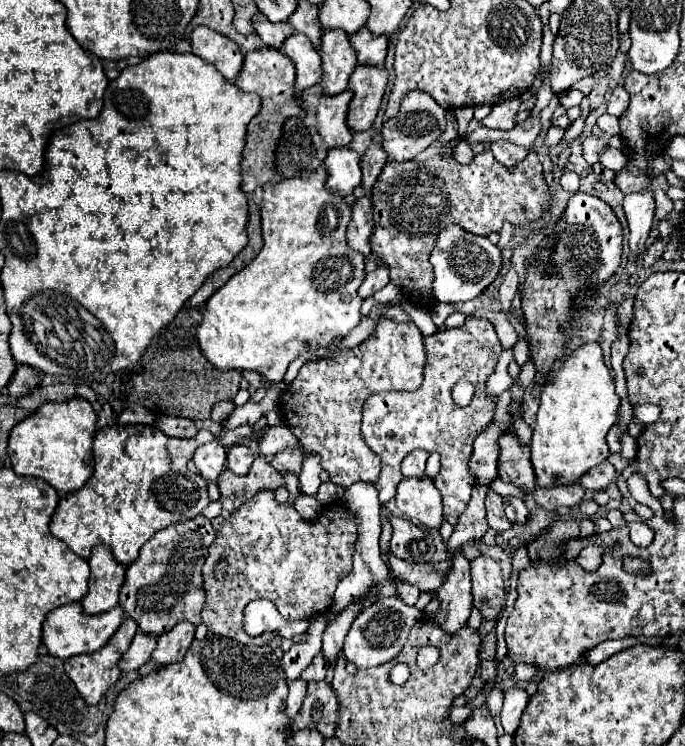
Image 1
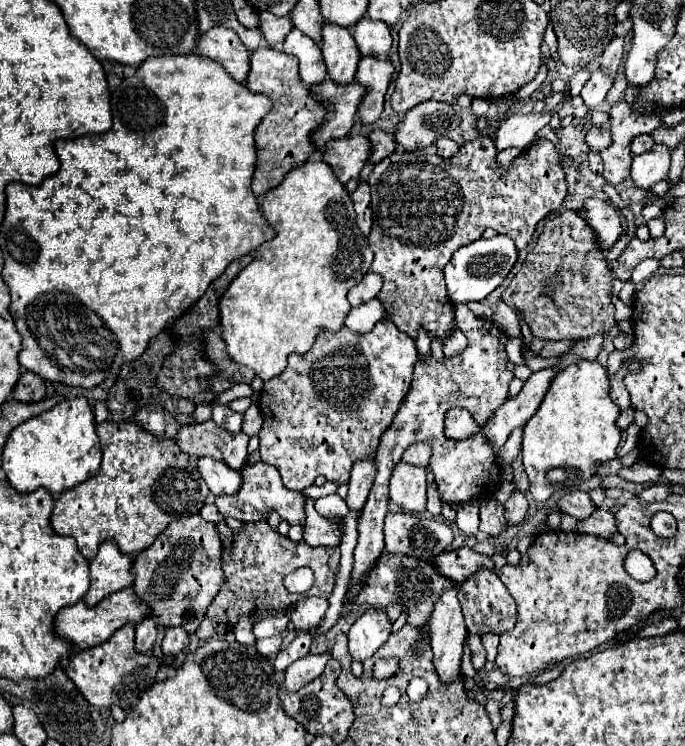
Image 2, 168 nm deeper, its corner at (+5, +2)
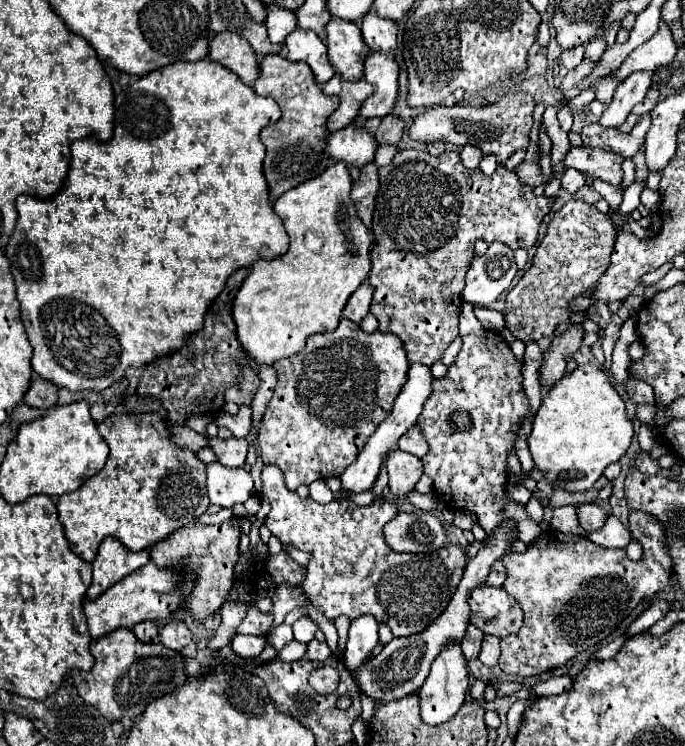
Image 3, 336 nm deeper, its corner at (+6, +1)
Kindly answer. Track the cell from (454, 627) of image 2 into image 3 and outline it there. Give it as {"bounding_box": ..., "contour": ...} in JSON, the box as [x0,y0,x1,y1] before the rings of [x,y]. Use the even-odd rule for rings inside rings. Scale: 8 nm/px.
{"bounding_box":[419,642,469,726],"contour":[[[449,642],[441,650],[441,654],[435,658],[435,662],[431,666],[431,672],[429,672],[425,684],[419,690],[423,722],[427,722],[431,726],[447,722],[459,710],[459,706],[465,702],[465,694],[469,690],[469,676],[467,676],[467,672],[469,672],[467,660],[465,660],[465,656],[461,652],[459,642]]]}

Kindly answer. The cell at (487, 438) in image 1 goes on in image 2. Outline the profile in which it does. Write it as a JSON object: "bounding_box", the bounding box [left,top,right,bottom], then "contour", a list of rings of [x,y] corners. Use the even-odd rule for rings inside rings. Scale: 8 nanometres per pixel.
{"bounding_box":[484,369,556,451],"contour":[[[542,369],[532,373],[522,391],[508,399],[492,417],[492,421],[488,421],[488,425],[484,425],[484,433],[488,435],[488,439],[492,439],[494,449],[500,451],[502,445],[506,443],[506,439],[510,437],[512,429],[524,425],[540,407],[552,379],[556,377],[554,369]]]}

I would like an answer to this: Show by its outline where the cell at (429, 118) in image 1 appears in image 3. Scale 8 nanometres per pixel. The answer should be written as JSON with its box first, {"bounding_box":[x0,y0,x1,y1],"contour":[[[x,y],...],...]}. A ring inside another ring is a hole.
{"bounding_box":[409,92,535,162],"contour":[[[517,92],[513,96],[503,96],[495,104],[487,104],[483,108],[473,106],[435,106],[421,114],[417,114],[409,126],[409,138],[417,142],[451,142],[451,144],[475,144],[483,150],[483,154],[495,154],[499,162],[505,162],[513,152],[529,146],[529,130],[533,124],[533,108],[535,102],[529,94]]]}

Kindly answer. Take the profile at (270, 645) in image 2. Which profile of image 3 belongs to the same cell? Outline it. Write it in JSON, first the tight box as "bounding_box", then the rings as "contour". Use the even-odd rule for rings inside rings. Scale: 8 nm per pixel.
{"bounding_box":[231,634,265,660],"contour":[[[237,634],[233,638],[231,648],[233,648],[233,652],[237,656],[241,656],[241,658],[247,660],[253,660],[265,648],[265,638],[263,636],[243,636],[243,634]]]}

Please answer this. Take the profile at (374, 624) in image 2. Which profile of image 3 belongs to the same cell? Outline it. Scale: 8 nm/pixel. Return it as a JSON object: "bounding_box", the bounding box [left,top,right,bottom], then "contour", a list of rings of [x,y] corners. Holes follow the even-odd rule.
{"bounding_box":[343,616,379,672],"contour":[[[359,616],[351,622],[349,628],[349,640],[347,640],[347,650],[343,654],[343,662],[349,672],[357,672],[359,666],[371,656],[373,648],[379,644],[379,634],[377,634],[379,622],[367,616]]]}

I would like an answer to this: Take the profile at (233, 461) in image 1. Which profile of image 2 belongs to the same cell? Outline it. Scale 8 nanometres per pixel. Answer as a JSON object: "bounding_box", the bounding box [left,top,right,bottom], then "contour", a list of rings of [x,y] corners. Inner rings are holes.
{"bounding_box":[176,421,250,469],"contour":[[[204,421],[180,427],[176,443],[188,455],[212,457],[216,461],[224,461],[232,469],[242,469],[248,457],[248,439],[250,437],[246,433],[230,433],[214,421]]]}

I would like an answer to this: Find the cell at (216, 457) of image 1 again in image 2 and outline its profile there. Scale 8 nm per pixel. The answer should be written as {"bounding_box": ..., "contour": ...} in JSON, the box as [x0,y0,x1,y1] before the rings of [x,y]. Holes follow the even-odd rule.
{"bounding_box":[198,457,242,497],"contour":[[[200,457],[198,469],[200,469],[200,475],[206,481],[208,489],[216,497],[218,495],[234,495],[242,487],[242,473],[230,469],[222,461],[216,461],[210,457]]]}

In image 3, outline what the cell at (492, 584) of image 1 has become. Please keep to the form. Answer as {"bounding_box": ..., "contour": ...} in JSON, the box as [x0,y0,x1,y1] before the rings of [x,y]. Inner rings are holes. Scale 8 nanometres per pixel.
{"bounding_box":[467,586,523,636],"contour":[[[477,586],[469,590],[467,602],[471,606],[469,624],[483,630],[483,634],[509,636],[519,632],[523,624],[523,612],[515,598],[511,598],[503,588]]]}

